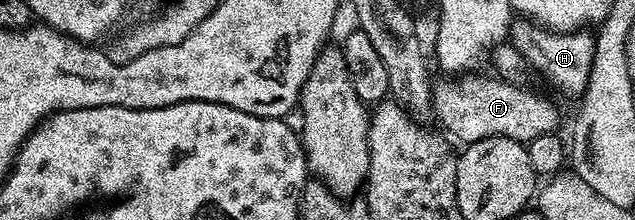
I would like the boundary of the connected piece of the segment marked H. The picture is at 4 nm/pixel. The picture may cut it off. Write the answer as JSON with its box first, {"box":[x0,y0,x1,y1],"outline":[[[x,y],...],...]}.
{"box":[510,18,596,97],"outline":[[[520,18],[510,29],[510,40],[525,61],[533,69],[536,67],[562,95],[583,97],[590,82],[590,70],[594,66],[596,50],[596,37],[591,31],[549,32],[546,28]]]}

